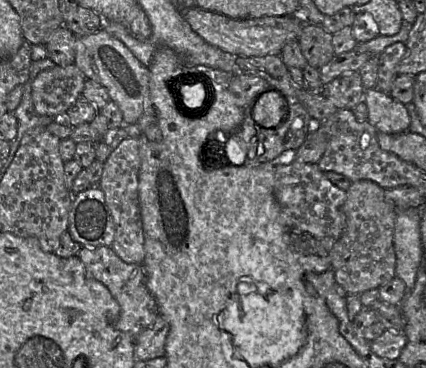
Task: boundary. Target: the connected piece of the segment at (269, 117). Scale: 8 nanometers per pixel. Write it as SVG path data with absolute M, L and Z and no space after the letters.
M269 89L253 103L251 114L254 121L262 128L275 128L287 118L288 104L281 93Z

